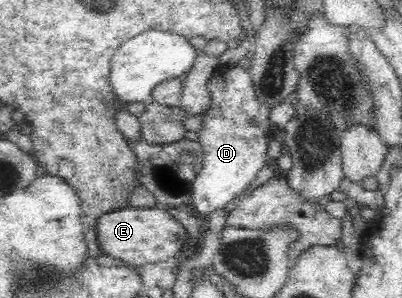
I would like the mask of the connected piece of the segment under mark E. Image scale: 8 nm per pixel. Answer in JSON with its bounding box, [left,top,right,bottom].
[97,207,191,268]

